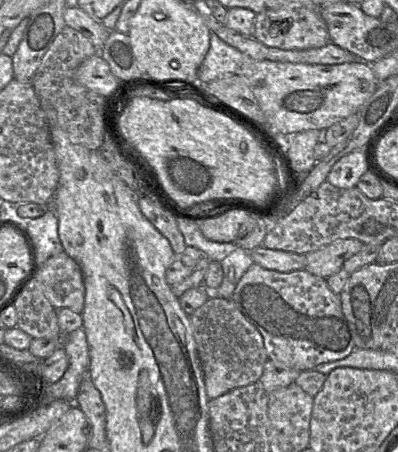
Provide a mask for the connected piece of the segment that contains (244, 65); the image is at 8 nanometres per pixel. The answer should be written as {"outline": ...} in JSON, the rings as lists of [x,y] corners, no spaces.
{"outline":[[[210,33],[210,48],[198,69],[198,78],[210,82],[224,74],[244,75],[253,63],[249,56],[228,45],[215,33]]]}

